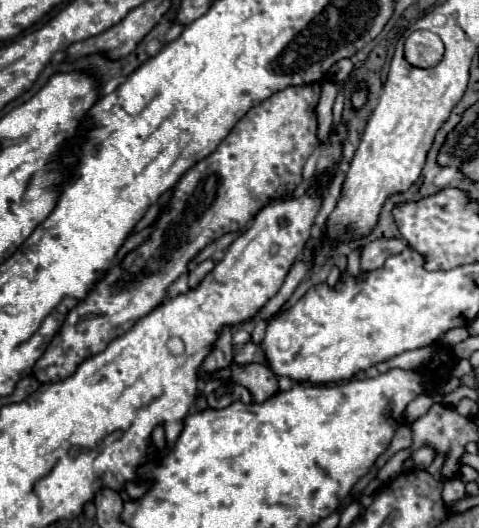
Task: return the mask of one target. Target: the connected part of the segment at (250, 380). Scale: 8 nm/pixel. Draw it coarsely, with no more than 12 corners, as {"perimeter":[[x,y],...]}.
{"perimeter":[[261,363],[219,371],[261,403],[277,393],[273,371]]}

